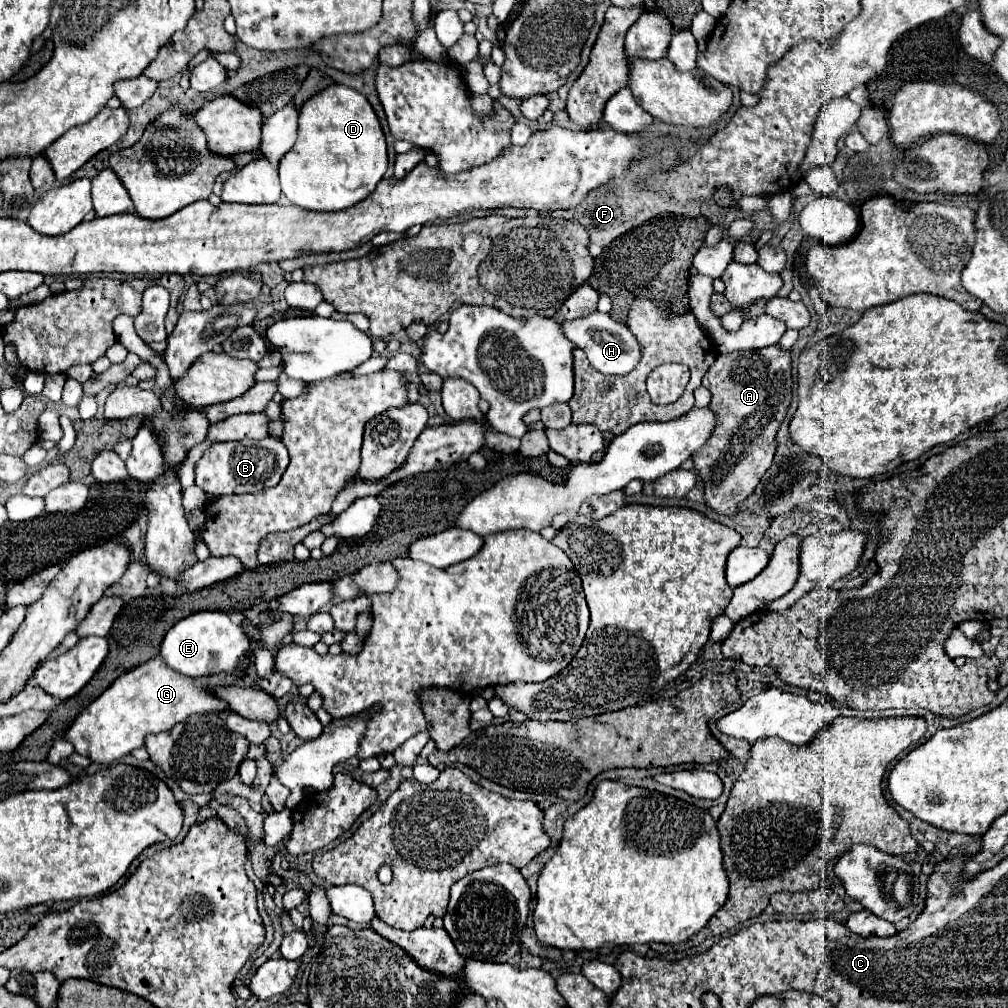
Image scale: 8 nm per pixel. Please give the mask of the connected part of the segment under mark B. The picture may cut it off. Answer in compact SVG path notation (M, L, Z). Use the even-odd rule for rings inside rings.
M267 437L261 441L213 443L195 465L195 485L199 485L207 495L213 497L225 493L255 493L275 487L287 465L287 449L277 437Z

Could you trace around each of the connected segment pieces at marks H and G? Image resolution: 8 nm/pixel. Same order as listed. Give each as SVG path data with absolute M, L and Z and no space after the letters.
M593 311L587 317L563 321L561 329L563 329L563 335L571 343L575 343L575 347L585 351L589 363L603 375L627 375L627 371L631 371L639 363L641 347L639 347L637 339L633 337L633 333L623 323L613 321L607 313Z
M155 657L147 661L147 665L139 665L139 669L115 679L101 697L77 715L65 733L65 739L73 743L79 755L91 757L93 763L111 763L129 755L133 749L143 747L147 735L173 729L193 713L227 709L227 703L221 703L209 691L217 685L233 685L237 679L239 677L209 677L209 681L191 681L189 677L171 671L161 657Z

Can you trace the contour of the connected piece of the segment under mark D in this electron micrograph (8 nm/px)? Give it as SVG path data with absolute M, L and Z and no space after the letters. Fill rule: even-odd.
M329 85L303 103L299 137L279 165L279 181L293 205L311 211L341 211L357 205L377 187L387 163L385 135L367 97L345 85Z

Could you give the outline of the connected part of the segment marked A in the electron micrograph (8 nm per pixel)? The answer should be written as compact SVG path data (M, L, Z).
M773 345L757 351L733 351L719 355L705 373L703 385L713 393L709 407L717 413L717 425L707 445L703 445L699 451L693 453L693 463L701 479L705 481L705 503L723 515L733 515L739 503L755 491L755 487L759 485L761 477L765 475L765 471L773 461L777 449L777 431L787 415L793 391L791 351Z

